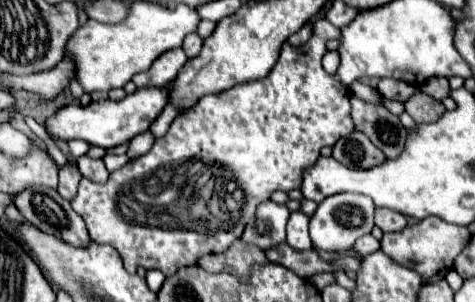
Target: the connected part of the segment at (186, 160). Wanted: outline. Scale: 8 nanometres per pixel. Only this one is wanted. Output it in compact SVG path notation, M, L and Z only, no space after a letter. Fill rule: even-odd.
M318 18L313 25L312 38L304 46L294 48L288 42L282 46L280 58L266 78L238 84L220 94L202 96L194 108L170 124L166 136L158 138L148 154L114 170L106 184L96 184L82 178L78 194L70 200L70 204L84 218L90 238L116 248L124 268L132 274L138 266L142 266L146 270L156 268L164 272L164 276L172 276L178 268L196 264L196 260L204 254L228 250L228 246L242 236L244 226L250 218L254 218L260 202L268 200L274 190L288 192L300 188L302 172L318 160L322 146L334 146L342 136L354 132L354 122L350 116L350 90L340 84L336 74L326 74L320 64L326 52L326 40L330 38L340 38L340 30L332 30L328 20ZM158 168L164 168L164 230L128 224L118 206L120 194L132 180Z

